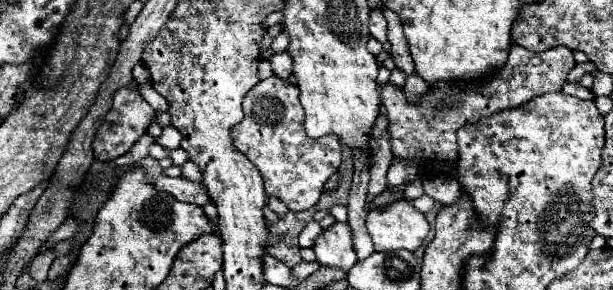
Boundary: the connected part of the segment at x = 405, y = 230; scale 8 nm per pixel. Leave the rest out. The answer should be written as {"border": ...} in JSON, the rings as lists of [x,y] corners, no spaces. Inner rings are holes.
{"border":[[[401,200],[385,210],[369,212],[367,232],[373,238],[377,252],[399,248],[415,252],[429,234],[429,222],[411,202]]]}

